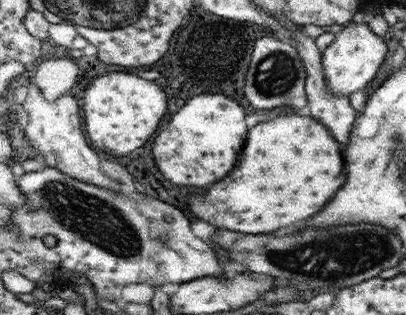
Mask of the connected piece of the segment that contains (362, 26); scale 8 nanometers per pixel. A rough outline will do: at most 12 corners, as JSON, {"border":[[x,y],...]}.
{"border":[[349,23],[322,53],[327,87],[348,97],[387,55],[365,23]]}

